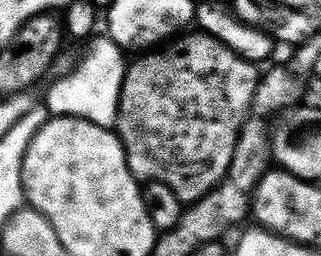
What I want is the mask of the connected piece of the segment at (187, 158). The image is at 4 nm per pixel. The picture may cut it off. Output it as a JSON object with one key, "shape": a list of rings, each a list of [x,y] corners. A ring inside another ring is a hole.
{"shape":[[[199,34],[200,36],[184,36],[177,42],[173,48],[168,48],[165,52],[156,52],[153,56],[140,56],[136,61],[129,63],[124,69],[124,80],[120,83],[120,105],[116,108],[116,123],[114,131],[120,137],[120,143],[124,146],[124,153],[128,159],[128,168],[137,181],[156,181],[165,183],[180,200],[181,205],[189,206],[195,204],[197,200],[203,200],[221,183],[228,173],[231,166],[231,160],[234,158],[235,144],[239,140],[241,128],[246,117],[250,112],[250,105],[253,103],[253,93],[257,89],[258,70],[255,63],[245,63],[244,76],[236,80],[236,84],[227,84],[226,81],[220,80],[227,74],[228,68],[241,66],[242,60],[231,51],[220,40],[209,34]]]}

